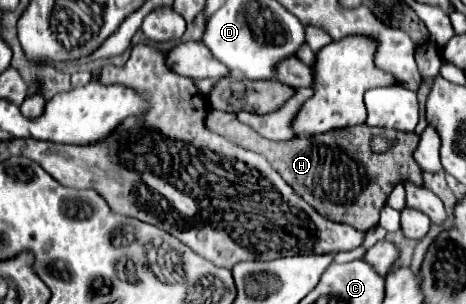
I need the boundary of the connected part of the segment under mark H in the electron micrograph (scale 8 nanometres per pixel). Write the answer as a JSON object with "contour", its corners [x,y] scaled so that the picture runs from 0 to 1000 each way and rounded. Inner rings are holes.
{"contour":[[[451,362],[442,408],[494,467],[571,513],[584,553],[592,553],[592,566],[601,566],[601,579],[691,711],[704,711],[721,730],[755,737],[777,763],[811,737],[815,691],[850,605],[888,599],[893,612],[906,612],[906,553],[888,526],[888,493],[901,447],[888,434],[798,421],[773,408],[764,421],[712,428],[682,447],[644,447],[622,467],[584,467],[562,454],[536,414],[519,408],[502,368]],[[803,447],[828,447],[854,467],[845,493],[828,500],[824,513],[807,513],[794,493],[794,461]]]}

